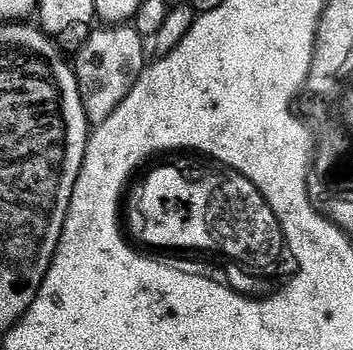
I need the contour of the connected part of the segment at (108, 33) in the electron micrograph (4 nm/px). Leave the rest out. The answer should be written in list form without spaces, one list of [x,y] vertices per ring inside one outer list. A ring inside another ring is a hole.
[[[123,22],[113,26],[98,26],[86,40],[82,53],[76,60],[76,72],[80,77],[80,96],[86,99],[84,111],[91,125],[103,124],[108,117],[128,98],[132,86],[148,66],[144,58],[144,40],[137,28]],[[102,27],[102,28],[98,28]]]

